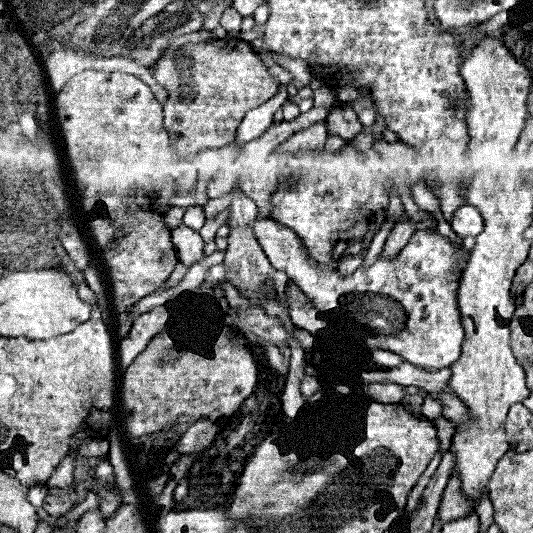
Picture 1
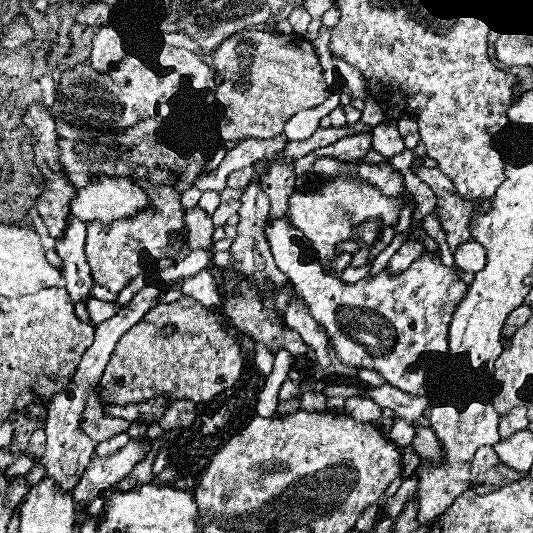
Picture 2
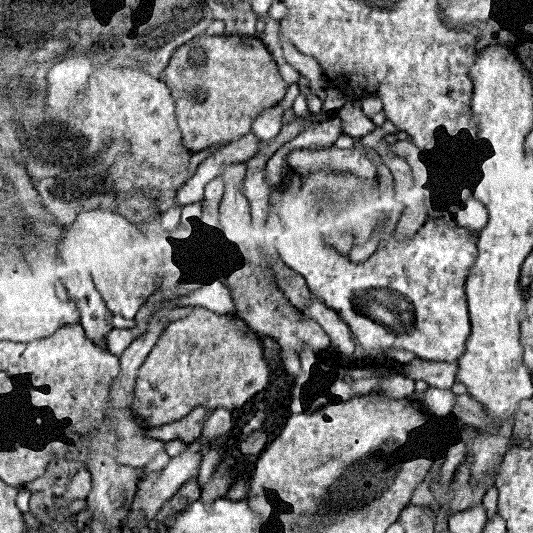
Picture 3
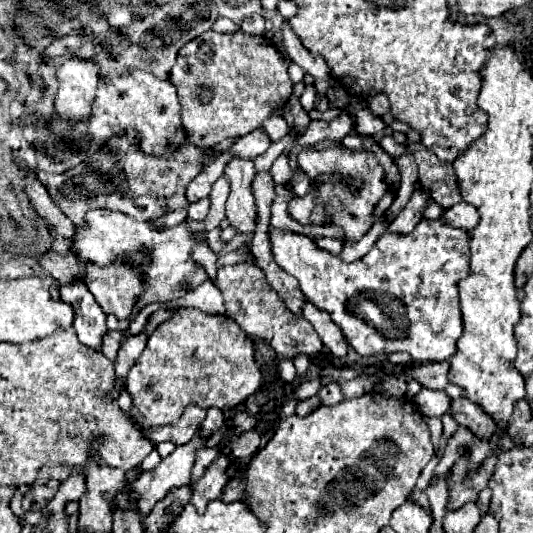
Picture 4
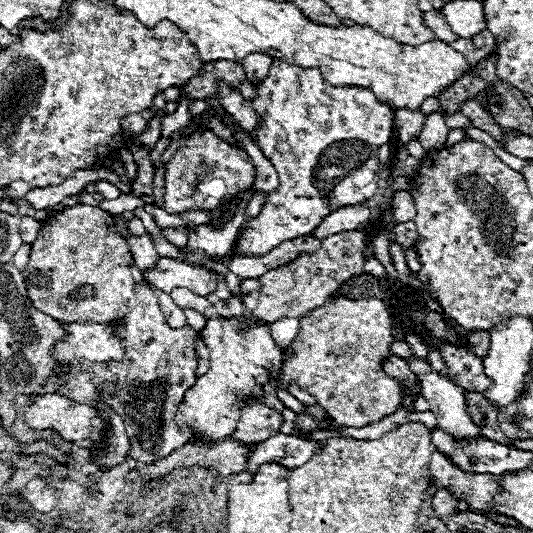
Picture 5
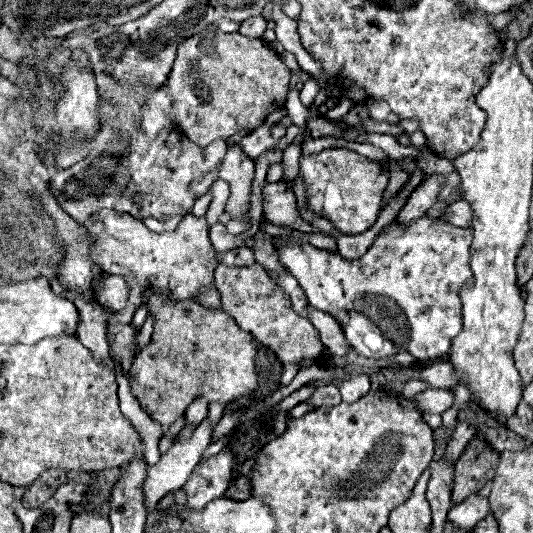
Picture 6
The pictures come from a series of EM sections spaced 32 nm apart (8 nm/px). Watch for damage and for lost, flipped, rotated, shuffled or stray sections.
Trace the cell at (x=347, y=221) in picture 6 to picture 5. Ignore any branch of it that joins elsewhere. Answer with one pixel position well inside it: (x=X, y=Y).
(x=206, y=172)

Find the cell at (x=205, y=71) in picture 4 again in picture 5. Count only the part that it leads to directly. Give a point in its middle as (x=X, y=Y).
(x=80, y=269)

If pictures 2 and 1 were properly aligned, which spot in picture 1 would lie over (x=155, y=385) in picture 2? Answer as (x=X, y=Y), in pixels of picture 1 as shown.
(x=168, y=410)

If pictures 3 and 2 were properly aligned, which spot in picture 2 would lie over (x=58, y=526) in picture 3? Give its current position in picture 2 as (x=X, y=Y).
(x=6, y=483)

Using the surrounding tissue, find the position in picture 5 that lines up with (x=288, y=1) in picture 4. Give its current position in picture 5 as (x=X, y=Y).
(x=12, y=190)

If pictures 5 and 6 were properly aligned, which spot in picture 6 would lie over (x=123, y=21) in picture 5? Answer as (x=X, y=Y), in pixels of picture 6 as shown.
(x=476, y=75)

